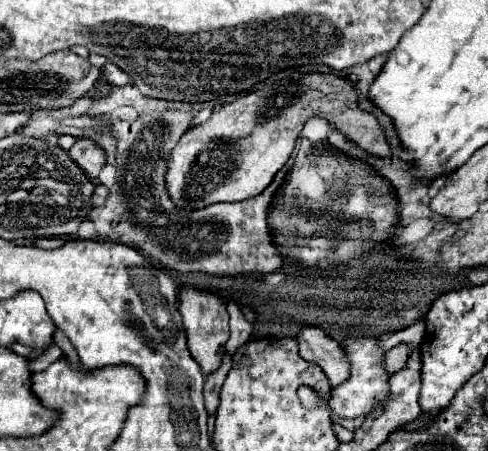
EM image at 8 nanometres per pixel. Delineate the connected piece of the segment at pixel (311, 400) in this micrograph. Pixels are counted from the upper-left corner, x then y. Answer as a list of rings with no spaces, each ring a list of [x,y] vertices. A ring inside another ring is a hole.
[[[301,386],[301,388],[297,390],[297,394],[299,394],[299,400],[303,402],[303,406],[307,406],[307,408],[315,408],[315,406],[319,406],[319,398],[317,398],[317,394],[315,394],[311,388]]]

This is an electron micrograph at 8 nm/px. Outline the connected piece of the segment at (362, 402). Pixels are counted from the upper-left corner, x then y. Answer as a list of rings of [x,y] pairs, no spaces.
[[[347,338],[343,348],[347,348],[347,356],[351,360],[351,378],[329,392],[327,406],[335,416],[341,416],[341,418],[367,416],[377,404],[385,402],[387,398],[389,376],[383,368],[385,354],[379,350],[377,338]]]

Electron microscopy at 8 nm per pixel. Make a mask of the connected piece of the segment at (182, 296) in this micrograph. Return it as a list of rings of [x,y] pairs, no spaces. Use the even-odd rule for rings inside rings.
[[[183,288],[179,292],[179,312],[183,316],[183,326],[187,332],[187,344],[191,356],[201,366],[201,372],[209,376],[221,366],[221,358],[225,354],[225,342],[229,340],[229,314],[225,310],[225,302],[211,292],[201,292],[195,288]]]

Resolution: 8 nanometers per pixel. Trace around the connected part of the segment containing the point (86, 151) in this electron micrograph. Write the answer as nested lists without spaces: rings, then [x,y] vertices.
[[[77,140],[71,150],[69,156],[73,156],[73,162],[77,162],[77,166],[91,178],[97,180],[101,168],[105,166],[105,154],[101,148],[97,148],[93,142],[89,140]]]

